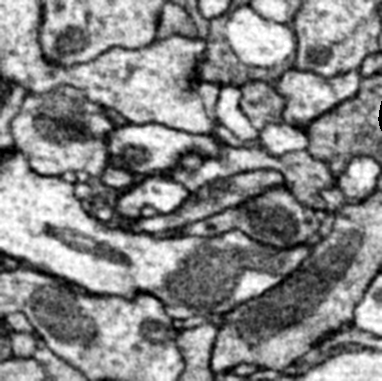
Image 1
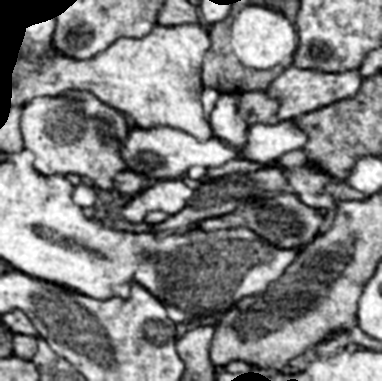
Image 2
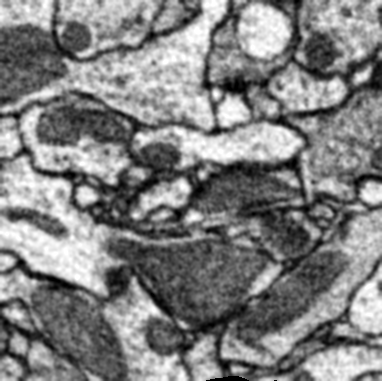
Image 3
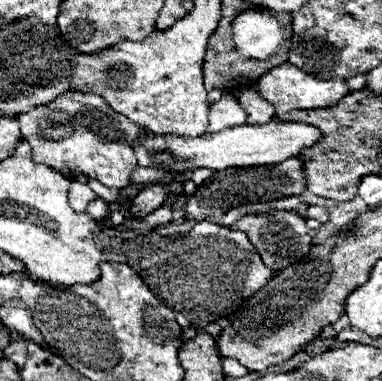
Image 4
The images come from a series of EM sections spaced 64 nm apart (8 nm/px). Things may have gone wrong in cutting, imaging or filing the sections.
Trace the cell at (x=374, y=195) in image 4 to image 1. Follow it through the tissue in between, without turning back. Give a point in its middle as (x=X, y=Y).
(x=360, y=178)

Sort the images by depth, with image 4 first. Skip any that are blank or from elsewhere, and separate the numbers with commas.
4, 3, 2, 1

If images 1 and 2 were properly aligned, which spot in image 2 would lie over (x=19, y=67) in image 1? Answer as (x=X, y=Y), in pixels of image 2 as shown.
(x=24, y=71)

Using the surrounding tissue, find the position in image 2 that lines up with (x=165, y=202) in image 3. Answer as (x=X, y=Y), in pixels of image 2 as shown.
(x=165, y=206)

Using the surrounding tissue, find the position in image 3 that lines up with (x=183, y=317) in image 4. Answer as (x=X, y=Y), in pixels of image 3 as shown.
(x=188, y=324)

